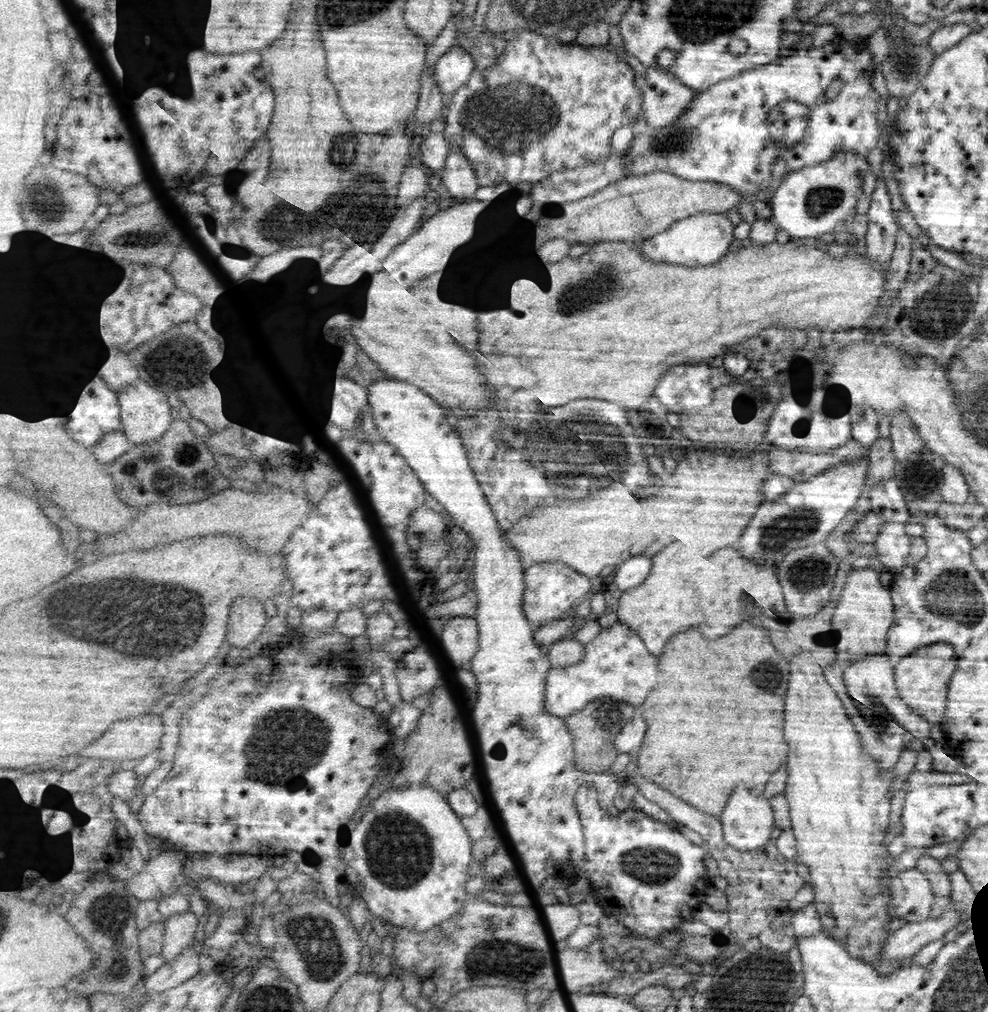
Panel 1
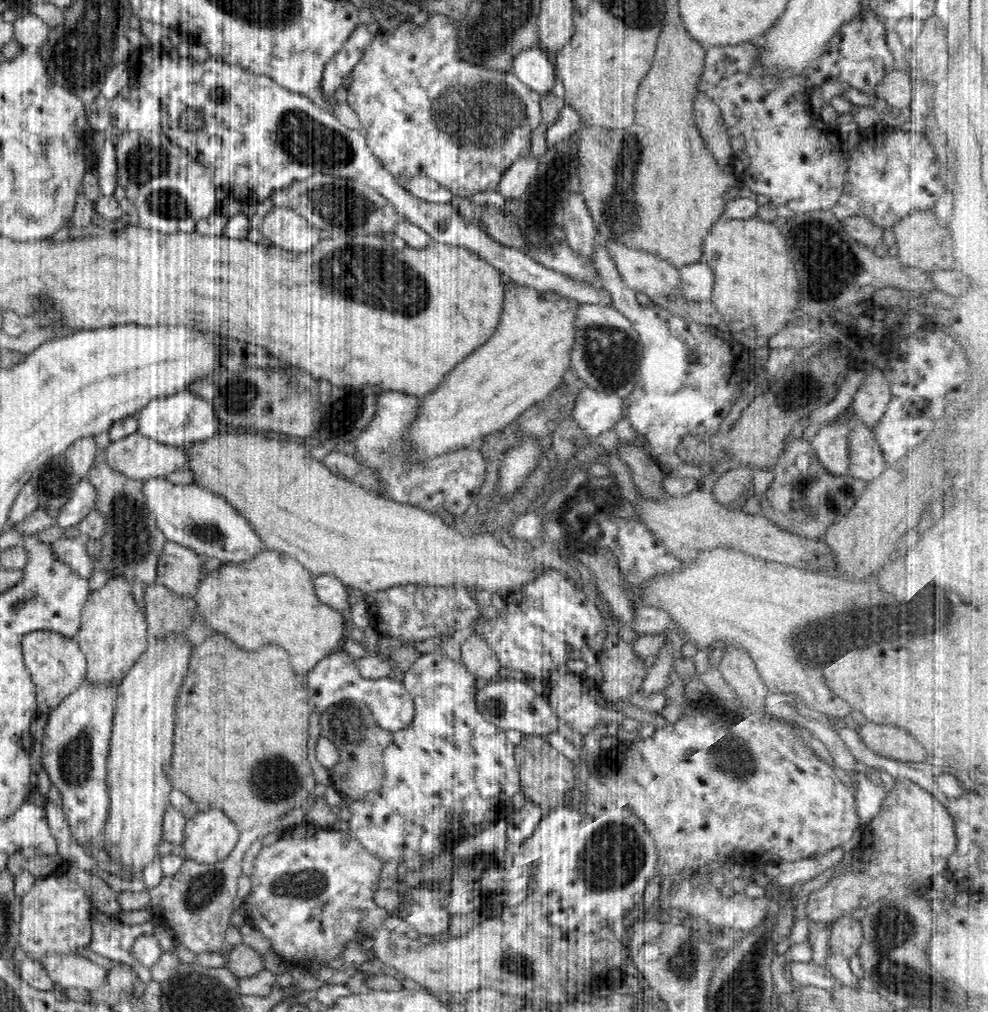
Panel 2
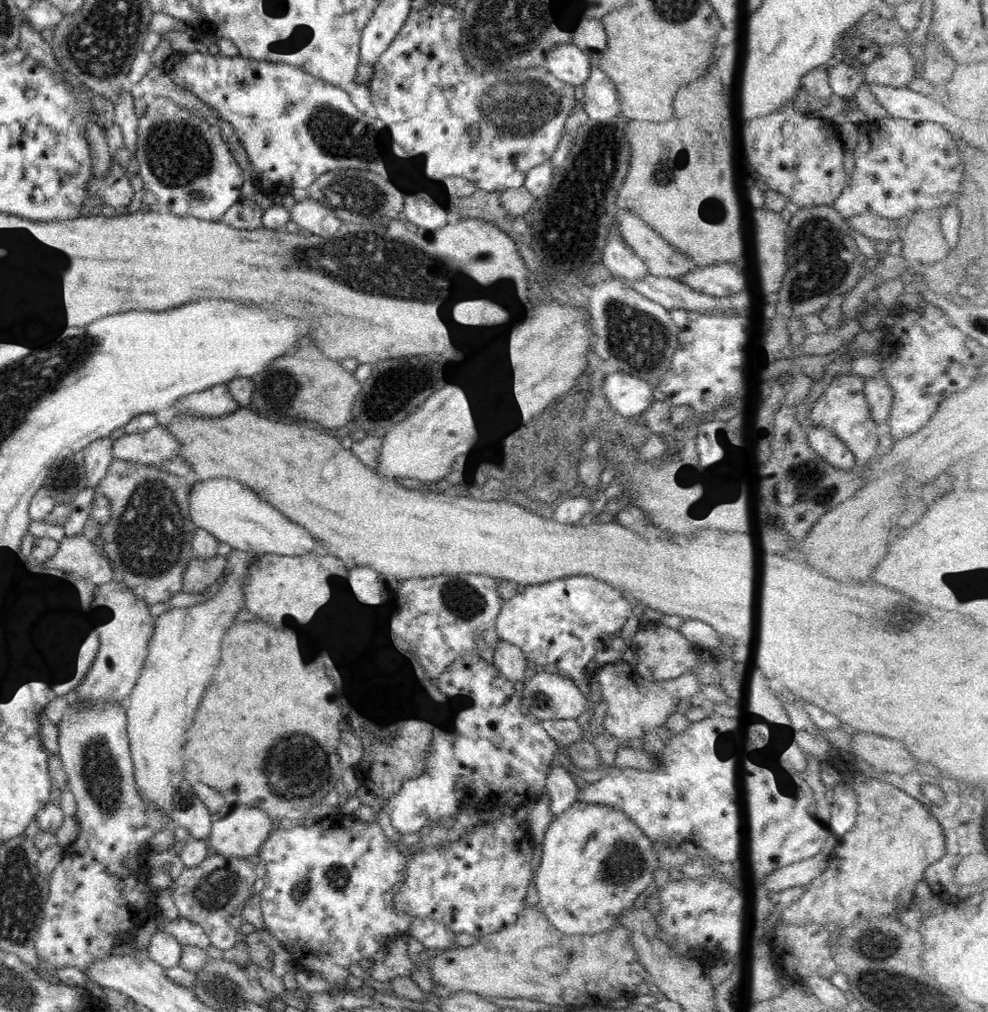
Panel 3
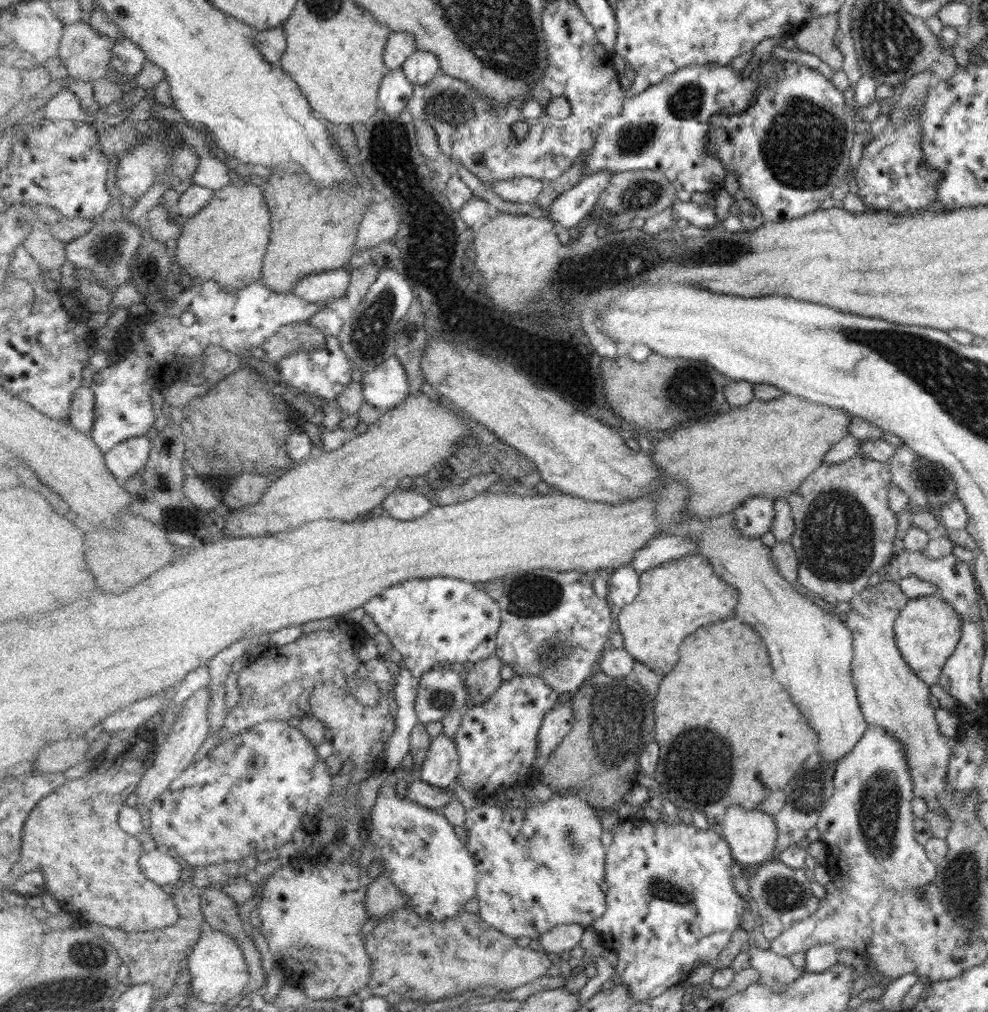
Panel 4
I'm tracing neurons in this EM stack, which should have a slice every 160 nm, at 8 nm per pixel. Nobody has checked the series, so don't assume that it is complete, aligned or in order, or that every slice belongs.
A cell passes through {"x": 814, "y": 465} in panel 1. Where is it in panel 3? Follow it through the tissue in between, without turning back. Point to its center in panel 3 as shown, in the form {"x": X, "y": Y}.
{"x": 155, "y": 447}

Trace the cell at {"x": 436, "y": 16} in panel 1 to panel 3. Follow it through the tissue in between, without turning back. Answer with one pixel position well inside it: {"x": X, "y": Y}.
{"x": 589, "y": 34}

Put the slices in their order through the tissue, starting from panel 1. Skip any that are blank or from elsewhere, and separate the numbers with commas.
1, 2, 3, 4

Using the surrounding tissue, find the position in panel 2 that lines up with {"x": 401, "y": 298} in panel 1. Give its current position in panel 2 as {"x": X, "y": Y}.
{"x": 548, "y": 312}

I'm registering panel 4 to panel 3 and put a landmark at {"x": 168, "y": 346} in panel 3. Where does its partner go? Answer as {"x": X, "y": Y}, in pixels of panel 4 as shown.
{"x": 825, "y": 346}

